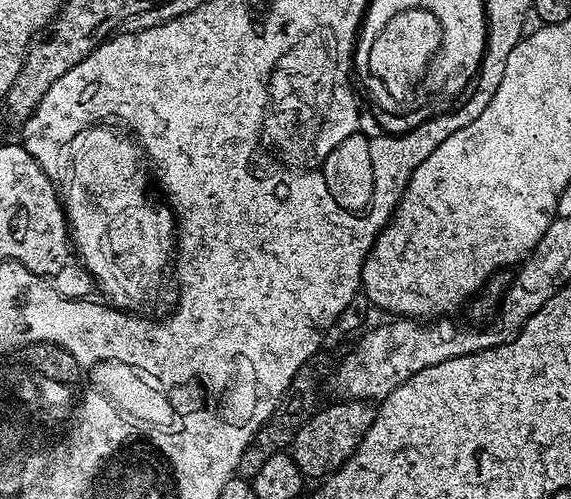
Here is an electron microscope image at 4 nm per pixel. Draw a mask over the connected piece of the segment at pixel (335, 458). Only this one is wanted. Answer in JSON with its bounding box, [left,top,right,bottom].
[291,400,375,480]

